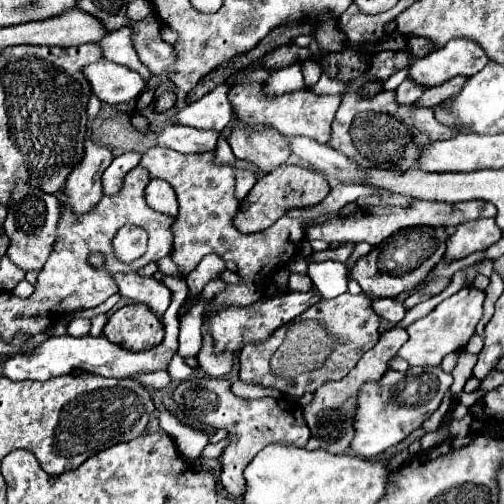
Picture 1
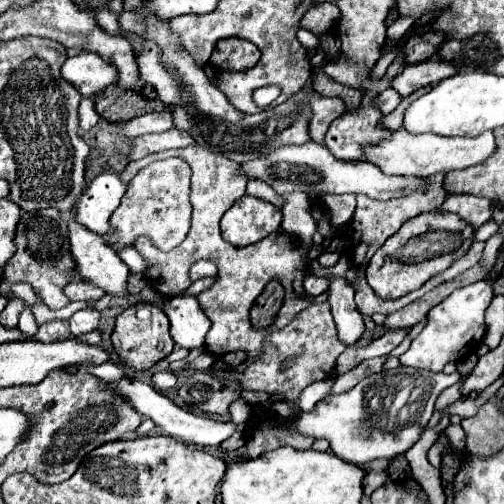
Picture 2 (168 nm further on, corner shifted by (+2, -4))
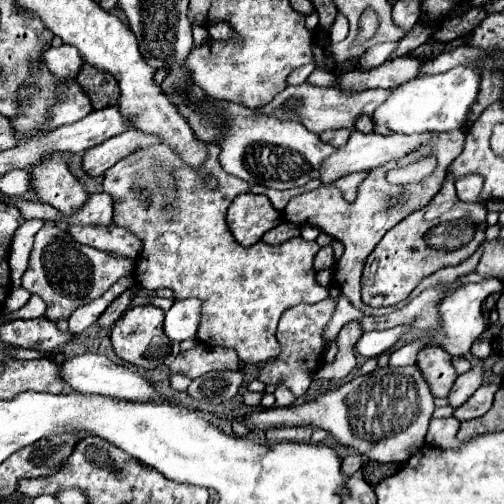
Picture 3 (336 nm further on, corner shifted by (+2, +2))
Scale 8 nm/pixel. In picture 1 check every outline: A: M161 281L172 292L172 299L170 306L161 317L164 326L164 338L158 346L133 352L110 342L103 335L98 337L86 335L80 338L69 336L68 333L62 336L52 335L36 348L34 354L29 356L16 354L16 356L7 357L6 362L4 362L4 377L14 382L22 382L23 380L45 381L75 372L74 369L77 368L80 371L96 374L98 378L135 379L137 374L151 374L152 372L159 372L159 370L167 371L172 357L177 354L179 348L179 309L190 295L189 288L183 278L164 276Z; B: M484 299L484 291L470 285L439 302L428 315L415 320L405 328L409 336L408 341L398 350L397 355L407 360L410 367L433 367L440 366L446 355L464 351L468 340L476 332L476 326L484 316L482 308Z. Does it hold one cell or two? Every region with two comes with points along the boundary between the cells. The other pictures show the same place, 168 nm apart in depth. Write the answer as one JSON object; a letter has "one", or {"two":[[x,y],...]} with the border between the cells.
{"A":"one","B":"one"}

